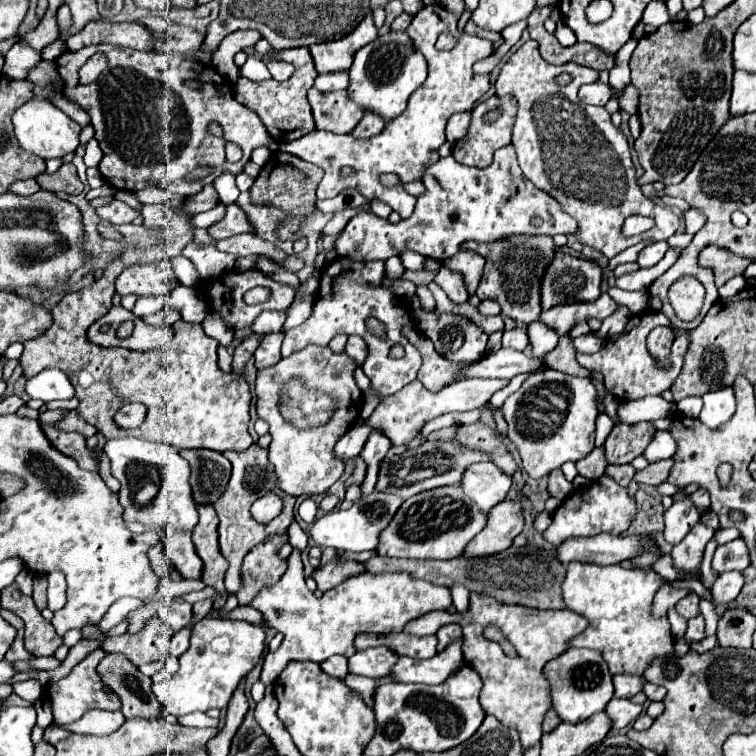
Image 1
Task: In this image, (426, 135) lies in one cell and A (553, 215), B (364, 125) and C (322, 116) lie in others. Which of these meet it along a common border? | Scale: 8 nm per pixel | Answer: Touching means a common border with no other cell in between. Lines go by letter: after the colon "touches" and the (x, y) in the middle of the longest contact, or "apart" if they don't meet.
A: touches (427, 166)
B: touches (371, 136)
C: touches (333, 132)

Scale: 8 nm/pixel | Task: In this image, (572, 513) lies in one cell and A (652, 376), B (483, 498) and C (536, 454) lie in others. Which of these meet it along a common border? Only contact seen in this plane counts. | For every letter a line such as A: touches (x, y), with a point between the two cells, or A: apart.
A: apart
B: apart
C: apart

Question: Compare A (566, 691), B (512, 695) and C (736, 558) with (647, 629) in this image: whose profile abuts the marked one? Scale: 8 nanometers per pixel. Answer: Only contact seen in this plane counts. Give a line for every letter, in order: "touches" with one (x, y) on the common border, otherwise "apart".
A: touches (598, 652)
B: touches (584, 616)
C: apart

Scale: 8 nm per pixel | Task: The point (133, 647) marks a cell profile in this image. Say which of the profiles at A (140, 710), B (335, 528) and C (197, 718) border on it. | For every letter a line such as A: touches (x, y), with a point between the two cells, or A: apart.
A: touches (124, 656)
B: apart
C: apart

